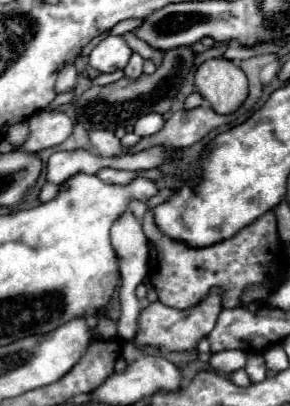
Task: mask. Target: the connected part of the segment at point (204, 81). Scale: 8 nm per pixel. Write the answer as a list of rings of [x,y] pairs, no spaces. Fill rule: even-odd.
[[[225,58],[203,62],[195,74],[197,92],[217,114],[233,114],[247,100],[247,76]]]

